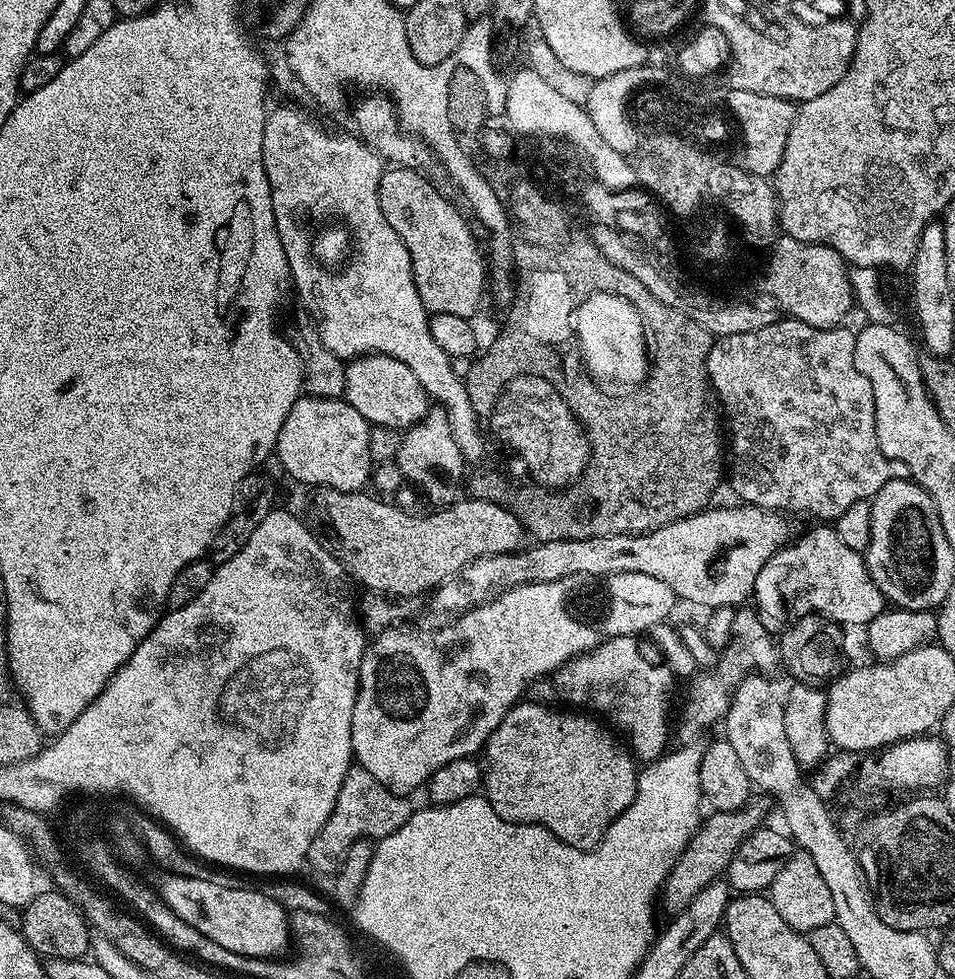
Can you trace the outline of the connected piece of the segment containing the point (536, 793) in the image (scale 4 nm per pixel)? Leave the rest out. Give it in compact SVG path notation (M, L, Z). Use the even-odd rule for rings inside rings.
M521 702L510 709L506 718L502 718L502 722L494 730L494 734L490 734L488 743L482 749L482 792L490 806L494 806L494 814L515 824L542 826L566 846L574 846L583 852L597 848L608 827L634 802L638 779L638 764L633 753L619 739L616 741L611 736L613 733L599 719L587 715L581 714L574 718L574 710L561 710L554 714L554 706ZM562 718L570 720L566 728L572 726L570 730L566 730L566 736L495 736L498 731L504 730L544 732L542 726L562 726L558 724Z

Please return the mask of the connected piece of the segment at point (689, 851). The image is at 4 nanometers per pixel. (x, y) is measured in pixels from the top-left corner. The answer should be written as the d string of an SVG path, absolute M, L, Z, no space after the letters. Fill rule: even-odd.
M749 799L743 808L738 810L726 810L725 812L713 811L712 816L705 815L699 821L696 833L688 838L688 845L685 846L667 879L664 880L662 889L662 908L668 911L669 917L677 916L706 886L721 879L728 871L728 864L740 843L750 833L765 823L764 815L768 812L769 801Z

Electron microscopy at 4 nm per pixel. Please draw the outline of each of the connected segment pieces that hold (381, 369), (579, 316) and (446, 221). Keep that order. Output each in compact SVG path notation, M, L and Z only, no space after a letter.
M377 355L357 356L355 360L347 361L344 373L346 386L343 399L347 400L350 406L354 406L354 410L358 410L358 414L362 414L362 418L366 418L369 425L407 430L413 424L420 423L420 419L428 413L430 407L428 391L424 389L422 382L418 382L418 374L414 374L410 366L398 362L398 358Z
M593 291L585 297L573 317L574 338L585 371L596 381L639 385L650 367L647 333L635 306L618 295Z
M389 167L382 174L380 179L380 205L382 206L382 214L386 214L386 222L390 222L390 226L394 226L394 234L398 234L398 238L402 238L402 242L406 246L406 250L410 254L410 262L412 263L412 273L414 274L414 286L418 286L418 298L422 298L424 307L432 314L458 314L458 318L475 317L475 312L479 310L480 303L484 300L484 264L486 268L486 256L476 245L476 238L472 234L471 228L468 226L469 217L459 212L430 181L427 180L423 171L415 168L397 168Z

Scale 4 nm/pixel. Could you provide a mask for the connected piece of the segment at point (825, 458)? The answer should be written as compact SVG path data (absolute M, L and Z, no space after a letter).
M777 318L772 325L764 326L762 329L752 330L750 333L733 334L730 337L722 337L717 339L712 345L712 349L708 351L708 381L712 383L712 391L718 401L719 407L722 409L723 415L726 417L726 428L732 431L732 464L730 460L730 468L732 472L732 492L737 496L737 501L744 504L753 504L755 508L769 508L771 512L779 512L781 514L793 514L797 512L800 516L817 516L817 521L834 522L842 514L842 510L854 506L854 502L859 500L871 501L873 496L878 494L878 490L882 490L882 486L886 486L886 482L891 480L907 480L909 479L906 470L906 462L898 462L886 458L886 454L882 454L882 450L878 446L878 434L876 433L876 419L874 418L874 390L870 390L870 382L866 382L866 374L862 374L862 370L858 370L858 366L854 366L854 346L856 345L856 332L848 329L848 326L837 326L834 328L815 328L801 320L791 318Z

